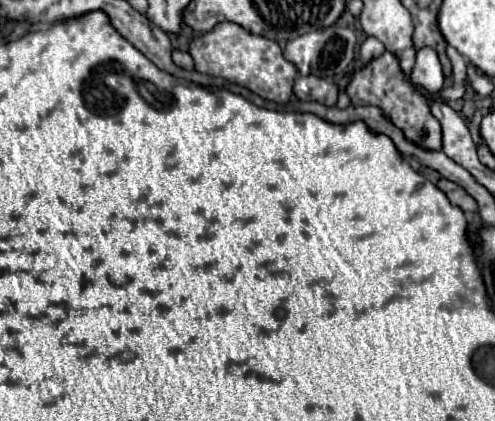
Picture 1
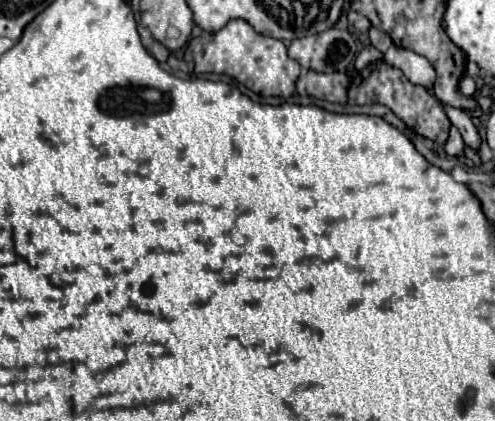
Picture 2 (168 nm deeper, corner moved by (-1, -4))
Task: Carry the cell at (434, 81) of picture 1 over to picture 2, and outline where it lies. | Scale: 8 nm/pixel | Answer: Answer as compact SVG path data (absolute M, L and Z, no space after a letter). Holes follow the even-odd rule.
M391 46L383 60L387 64L391 64L393 68L399 68L413 84L419 84L427 90L433 88L435 84L435 70L431 68L431 62L411 50L405 50L405 48L397 48L397 46Z

